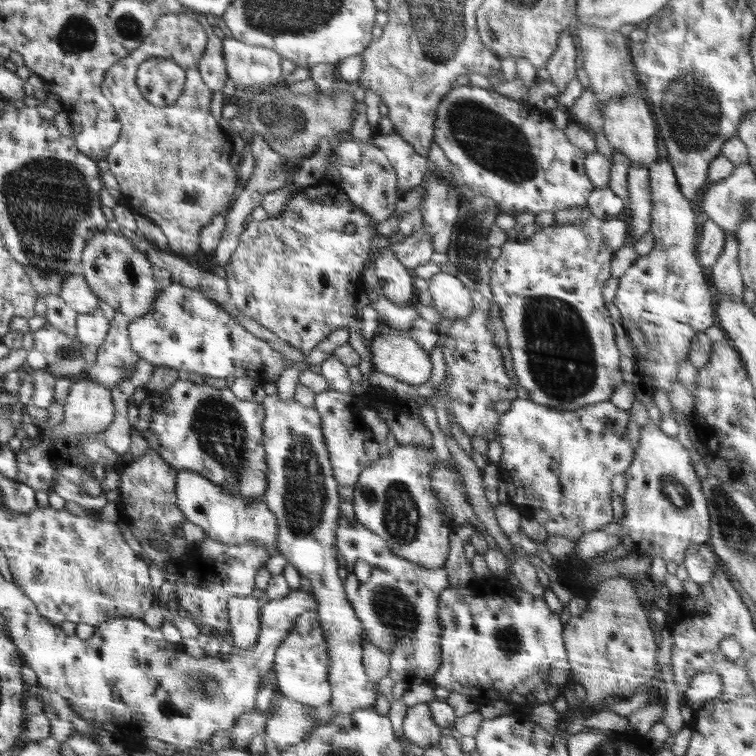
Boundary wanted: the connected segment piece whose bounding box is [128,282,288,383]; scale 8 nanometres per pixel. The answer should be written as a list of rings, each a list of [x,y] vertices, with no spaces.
[[[172,282],[168,287],[160,290],[151,311],[140,318],[134,319],[128,325],[129,339],[134,352],[142,360],[147,360],[154,366],[164,365],[179,370],[184,376],[196,372],[203,377],[226,378],[234,376],[235,379],[250,379],[251,383],[277,382],[285,371],[288,360],[285,356],[271,346],[264,339],[248,332],[226,309],[223,309],[214,299],[206,293],[195,291],[193,288]]]

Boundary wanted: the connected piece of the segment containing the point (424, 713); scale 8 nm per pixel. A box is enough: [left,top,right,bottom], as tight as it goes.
[403,703,441,750]

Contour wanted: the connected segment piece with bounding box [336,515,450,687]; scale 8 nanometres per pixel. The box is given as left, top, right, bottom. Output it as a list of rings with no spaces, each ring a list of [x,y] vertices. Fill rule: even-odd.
[[[343,515],[339,519],[336,531],[337,552],[346,560],[346,580],[343,587],[348,602],[360,623],[366,629],[366,636],[372,645],[382,650],[389,659],[389,676],[395,683],[403,682],[411,685],[426,684],[435,687],[434,676],[441,664],[440,636],[442,626],[438,617],[438,600],[440,593],[450,587],[447,572],[443,568],[430,570],[419,564],[414,564],[400,556],[396,556],[390,549],[389,544],[374,534],[369,528],[362,526],[356,518],[348,520]],[[358,560],[364,560],[372,568],[370,577],[366,582],[358,580],[354,575],[354,564]]]

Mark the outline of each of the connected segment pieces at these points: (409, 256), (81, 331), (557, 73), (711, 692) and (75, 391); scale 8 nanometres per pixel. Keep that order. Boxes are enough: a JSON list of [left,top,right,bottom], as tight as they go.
[[389,229,434,272],[75,308,109,350],[546,29,579,91],[680,673,723,712],[41,375,115,440]]

